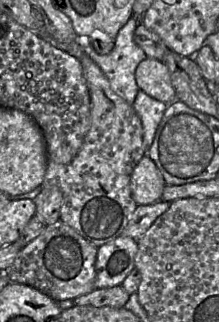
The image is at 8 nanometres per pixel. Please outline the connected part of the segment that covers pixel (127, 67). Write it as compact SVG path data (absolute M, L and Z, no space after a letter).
M135 17L130 18L128 22L120 29L116 39L114 40L114 49L107 55L98 54L90 44L88 38L78 38L77 42L75 41L69 43L59 43L51 36L40 38L43 38L53 47L66 52L78 60L80 60L83 55L87 54L103 71L109 80L113 91L122 97L129 105L132 105L139 91L135 80L135 71L140 62L147 59L144 51L134 41L134 33L138 24L139 23Z

